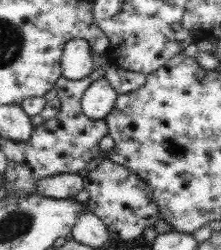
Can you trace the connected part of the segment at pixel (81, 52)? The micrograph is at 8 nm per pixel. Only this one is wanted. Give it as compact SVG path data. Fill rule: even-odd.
M70 39L63 45L59 66L64 79L76 81L97 66L97 59L87 41Z

